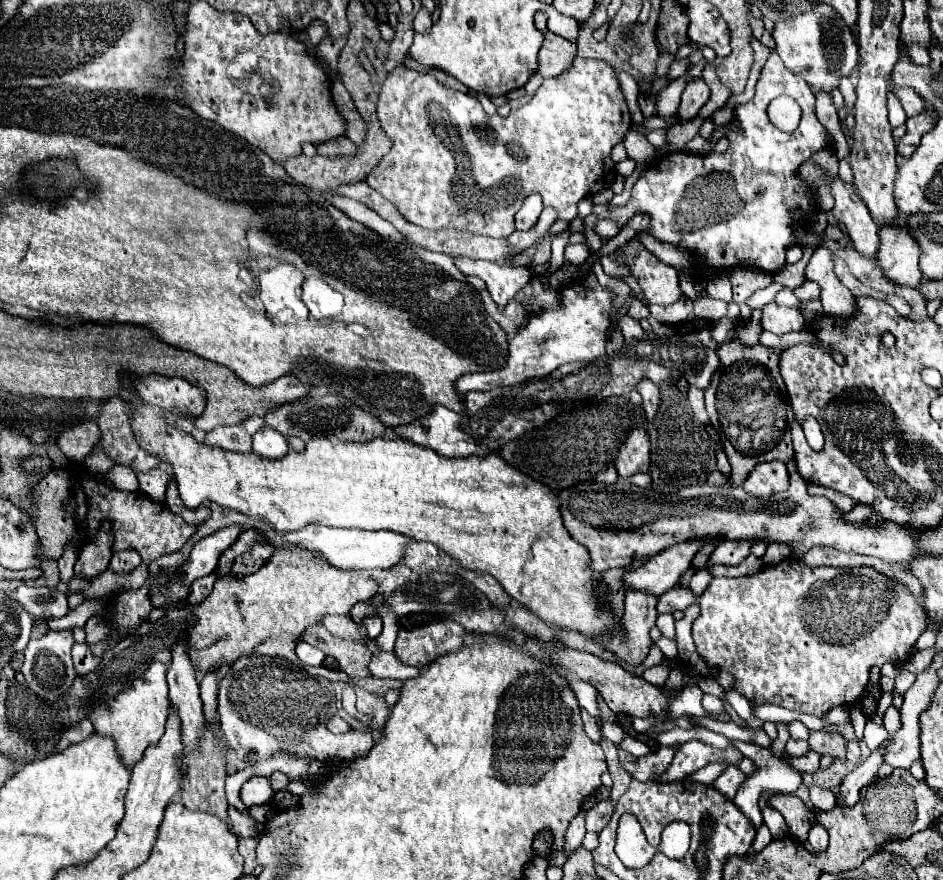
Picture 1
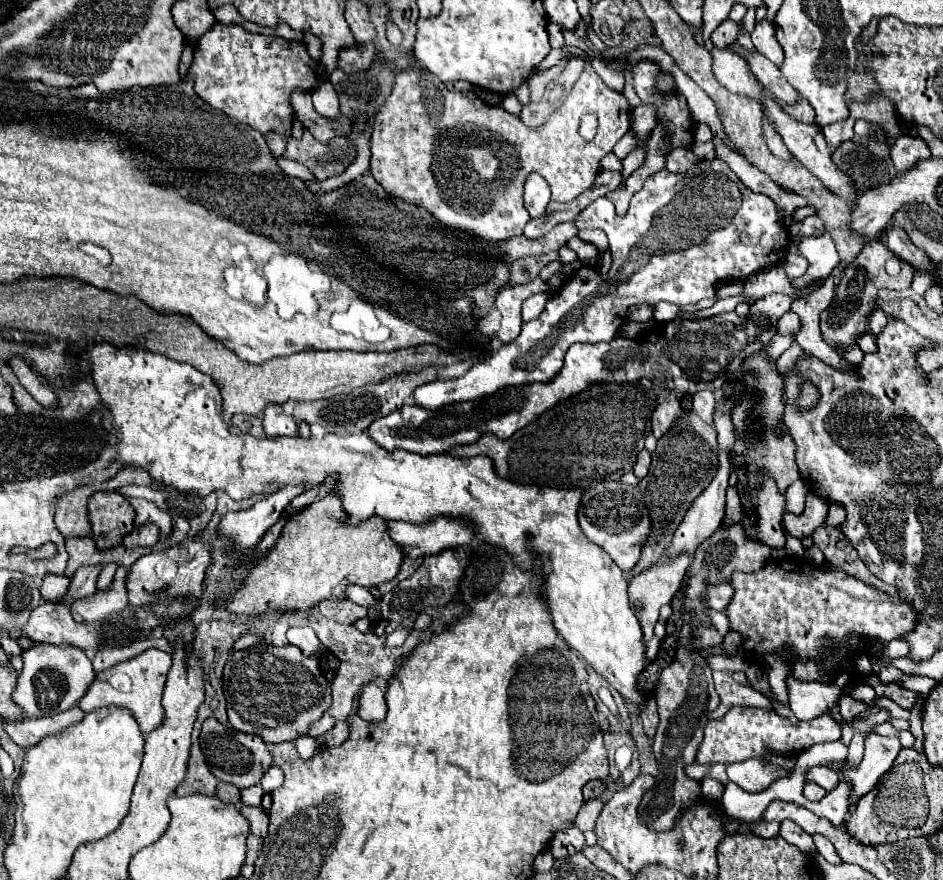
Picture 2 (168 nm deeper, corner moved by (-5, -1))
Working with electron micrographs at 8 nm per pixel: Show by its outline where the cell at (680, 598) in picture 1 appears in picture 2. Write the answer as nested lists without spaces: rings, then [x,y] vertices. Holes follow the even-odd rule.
[[[721,583],[721,585],[707,585],[707,591],[703,591],[703,597],[699,597],[699,599],[707,607],[723,611],[727,607],[731,595],[733,595],[733,587],[729,583]]]

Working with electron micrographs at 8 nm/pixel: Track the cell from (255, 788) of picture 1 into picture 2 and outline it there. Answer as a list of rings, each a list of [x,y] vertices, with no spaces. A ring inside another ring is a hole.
[[[255,785],[255,787],[249,787],[249,789],[241,789],[243,805],[259,807],[261,805],[261,797],[263,797],[263,787],[261,785]]]

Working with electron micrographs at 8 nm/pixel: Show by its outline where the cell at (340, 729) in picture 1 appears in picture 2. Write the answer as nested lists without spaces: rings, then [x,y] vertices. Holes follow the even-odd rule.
[[[325,713],[319,721],[315,721],[315,723],[311,725],[311,729],[309,729],[311,733],[309,733],[309,735],[311,735],[311,737],[319,737],[319,735],[327,733],[331,727],[335,727],[335,723],[337,723],[337,721],[335,721],[333,717],[327,717],[327,713]]]

